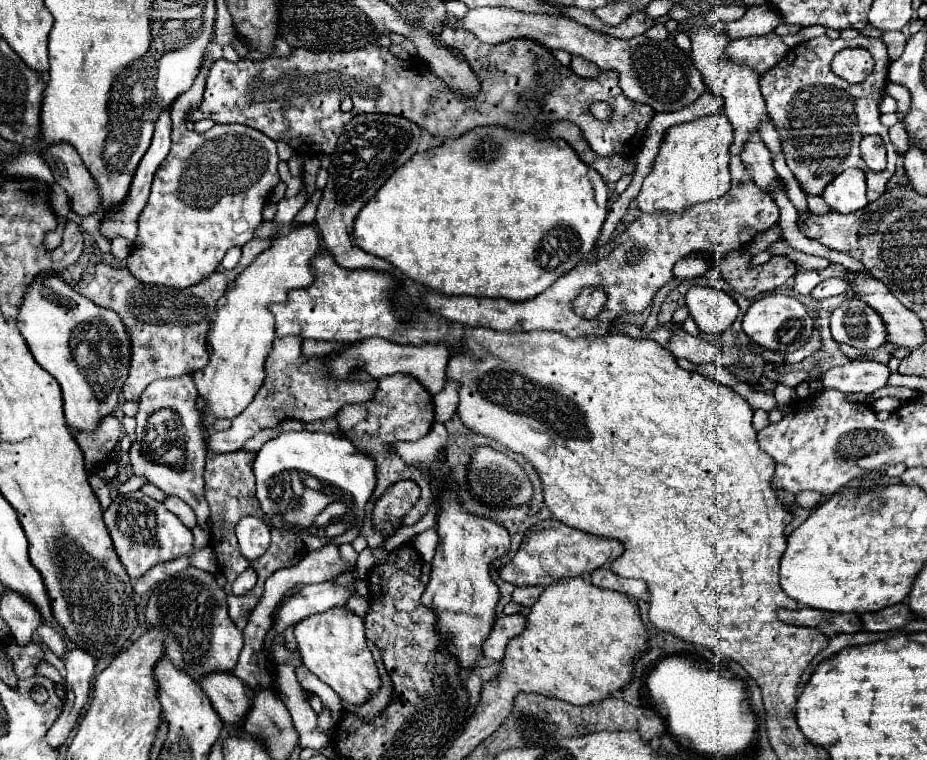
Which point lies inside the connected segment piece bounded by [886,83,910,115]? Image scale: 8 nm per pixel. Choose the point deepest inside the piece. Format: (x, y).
(900, 93)

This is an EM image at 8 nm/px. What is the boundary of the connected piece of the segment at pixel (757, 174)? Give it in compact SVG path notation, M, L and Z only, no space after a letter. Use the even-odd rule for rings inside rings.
M756 133L756 137L752 137L752 141L748 141L748 145L744 145L744 155L740 155L740 157L758 187L772 193L774 187L780 185L776 179L776 173L772 169L772 153L764 145L760 133Z

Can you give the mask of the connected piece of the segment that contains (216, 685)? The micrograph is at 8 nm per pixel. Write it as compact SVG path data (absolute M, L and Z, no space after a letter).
M212 673L200 681L200 687L210 697L214 711L220 715L224 725L234 729L240 725L240 717L244 717L252 707L256 695L232 673Z

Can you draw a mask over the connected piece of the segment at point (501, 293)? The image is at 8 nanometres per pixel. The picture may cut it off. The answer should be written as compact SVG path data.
M476 127L460 135L458 139L444 141L442 145L424 153L416 153L416 157L412 157L412 161L408 161L404 169L396 169L396 173L392 173L392 177L380 187L380 193L376 193L376 197L372 197L372 201L368 201L364 209L358 213L354 225L354 241L356 245L360 245L360 249L386 259L406 277L436 293L526 301L540 295L558 277L572 271L580 261L586 259L586 255L594 249L598 241L606 213L608 213L608 187L604 179L592 167L582 163L568 143L560 139L538 139L532 133L518 133L506 127Z

